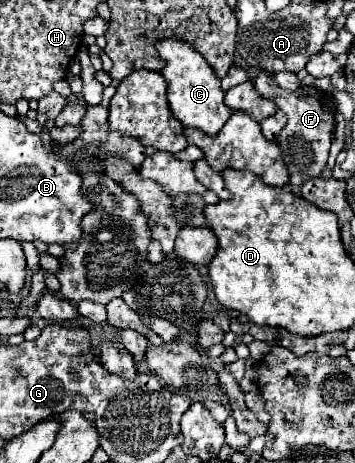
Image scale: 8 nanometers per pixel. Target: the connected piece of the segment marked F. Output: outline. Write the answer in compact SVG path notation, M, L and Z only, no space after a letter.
M260 72L256 78L254 78L254 88L270 98L278 110L282 110L286 116L288 116L288 124L284 128L284 132L280 134L280 140L278 140L278 146L282 148L282 160L286 162L288 166L288 172L290 172L290 190L294 194L300 192L300 184L306 180L306 178L316 178L320 176L322 168L326 166L326 160L328 160L328 152L330 152L330 142L332 142L332 134L334 134L334 112L336 112L336 106L334 106L334 100L328 92L322 92L314 86L300 86L296 90L282 90L270 72Z

